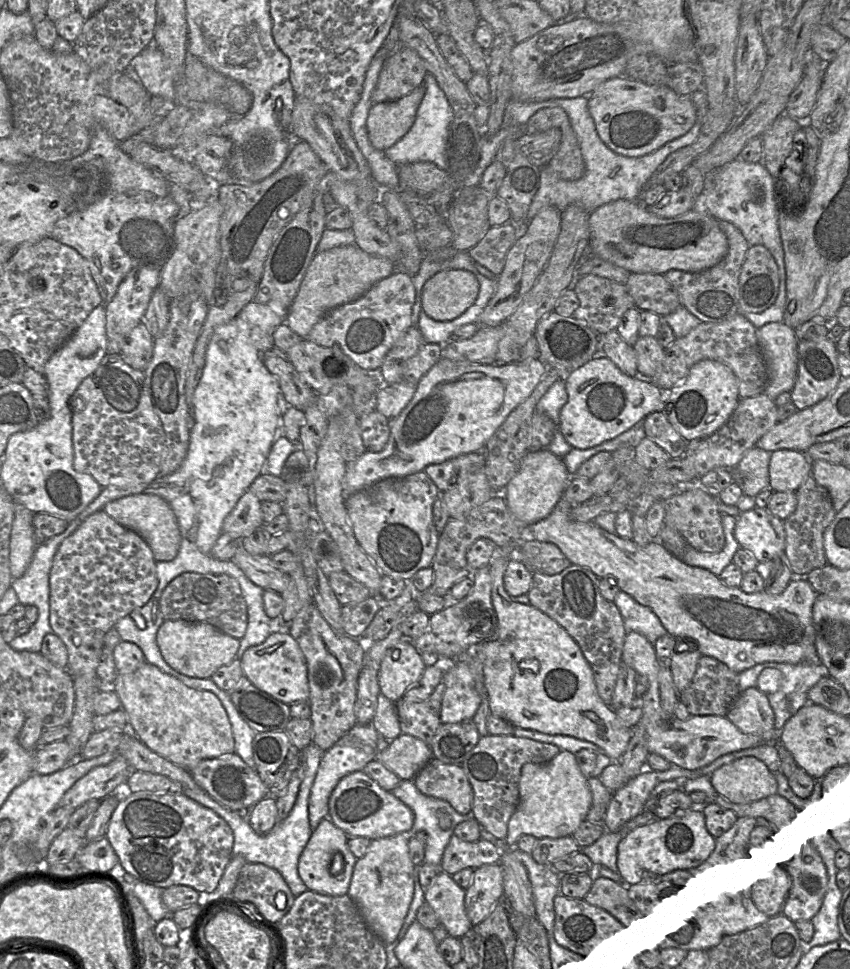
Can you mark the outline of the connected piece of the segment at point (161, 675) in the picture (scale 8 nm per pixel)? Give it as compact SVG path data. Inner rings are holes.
M146 661L133 672L118 673L111 688L119 696L121 709L128 716L128 730L151 750L172 763L190 770L201 760L235 753L235 741L227 712L212 692L190 688L176 677Z

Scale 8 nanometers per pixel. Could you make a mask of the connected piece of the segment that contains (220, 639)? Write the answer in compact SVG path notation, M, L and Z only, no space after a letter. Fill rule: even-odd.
M165 620L157 631L157 644L169 666L193 678L211 678L222 666L236 658L240 639L234 638L208 623Z

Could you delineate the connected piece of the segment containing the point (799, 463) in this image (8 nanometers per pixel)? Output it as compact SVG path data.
M779 449L771 452L769 489L773 492L796 492L811 476L812 461L805 452Z

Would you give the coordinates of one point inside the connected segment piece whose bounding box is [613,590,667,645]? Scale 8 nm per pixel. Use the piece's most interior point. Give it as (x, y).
(638, 618)

